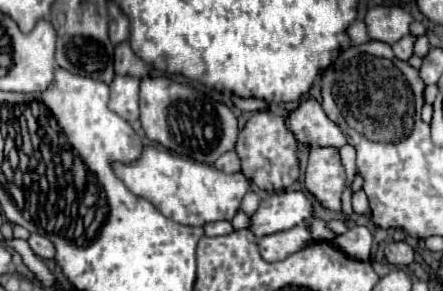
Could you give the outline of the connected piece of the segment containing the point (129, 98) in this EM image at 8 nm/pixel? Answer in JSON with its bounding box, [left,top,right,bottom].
[109,75,141,121]

